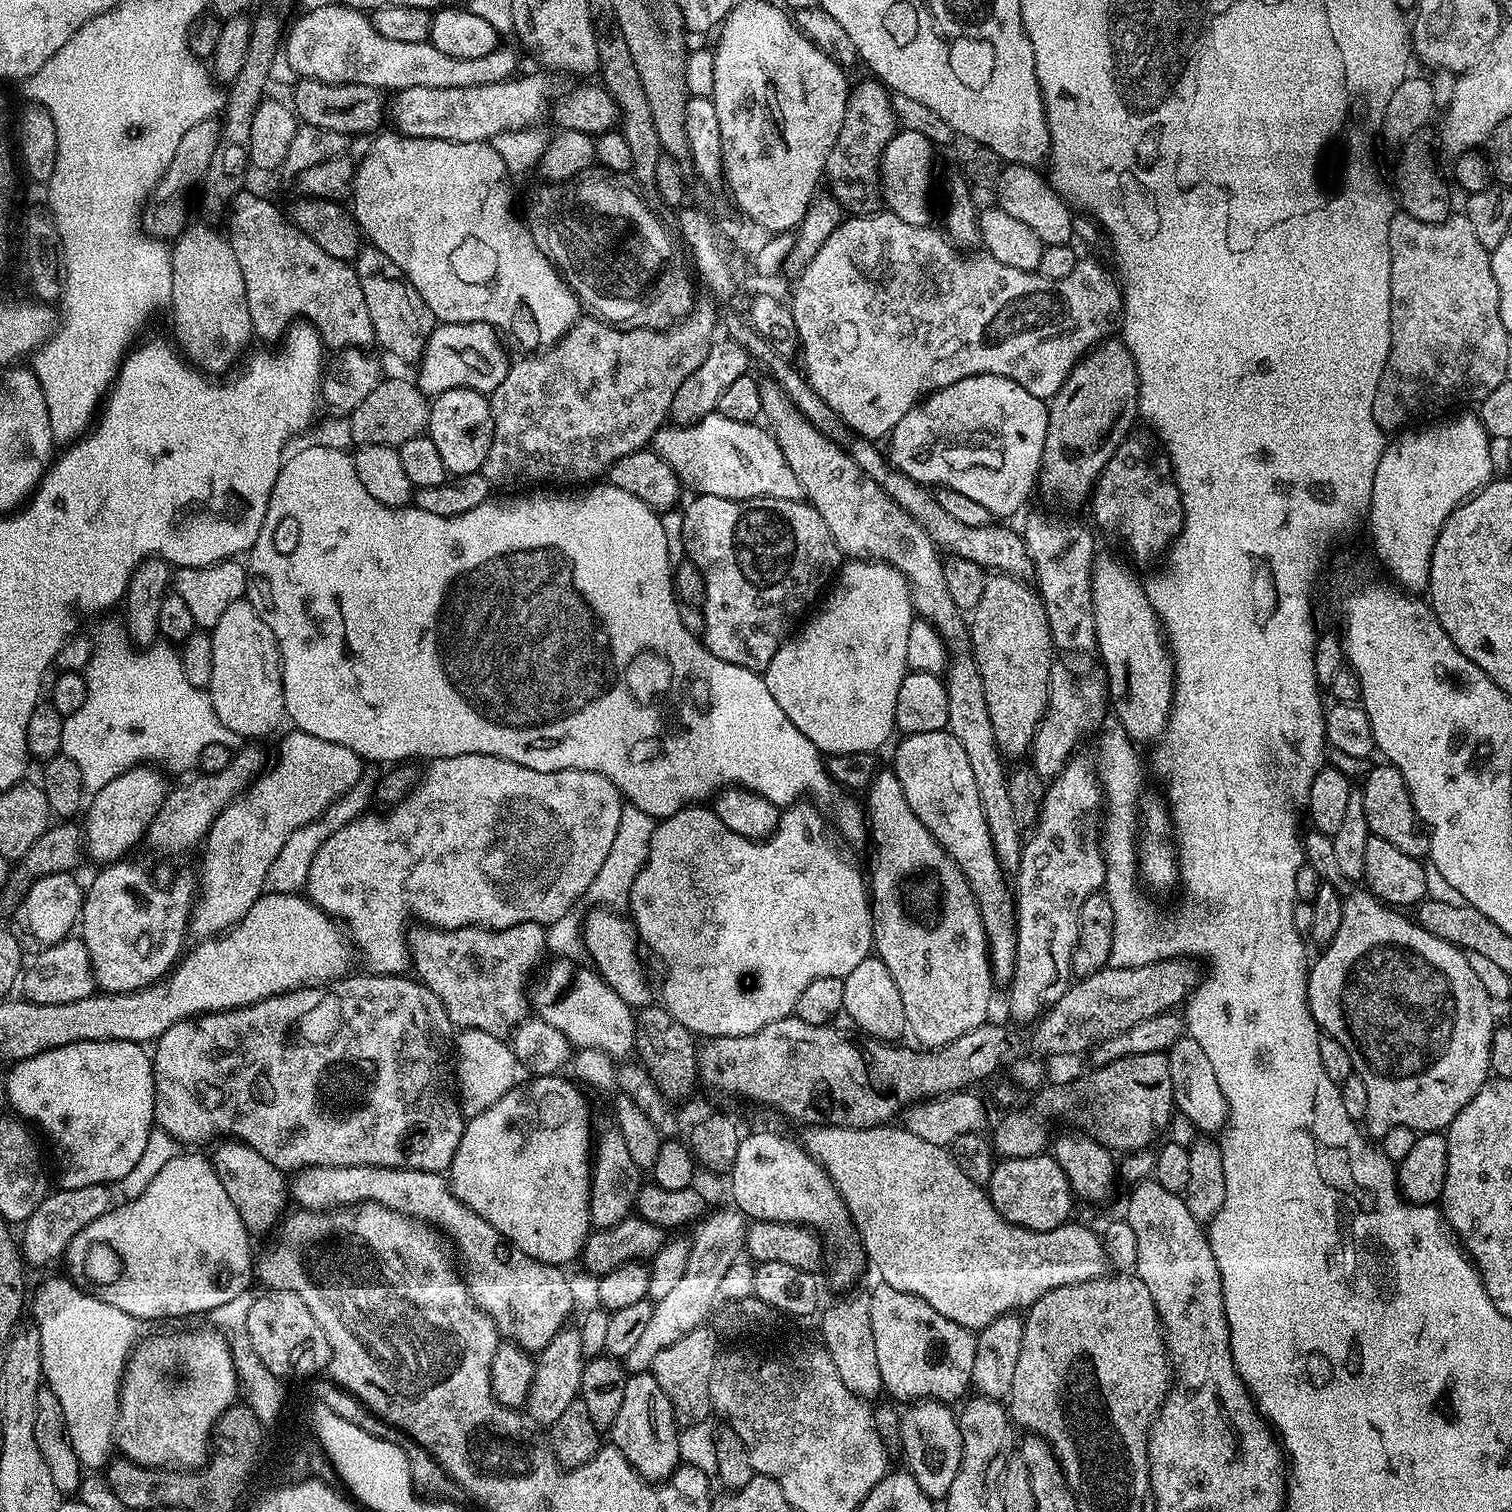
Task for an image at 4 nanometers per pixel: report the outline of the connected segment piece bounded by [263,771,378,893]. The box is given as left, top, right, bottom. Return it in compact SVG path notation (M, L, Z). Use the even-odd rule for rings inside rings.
M368 771L361 773L359 781L350 790L339 796L323 812L322 816L290 834L287 841L283 843L278 858L270 864L270 868L267 870L263 889L272 893L299 893L308 883L310 863L313 861L314 854L321 848L322 843L326 842L327 838L332 837L342 826L356 820L369 809L367 806L369 802L373 801L377 783L376 774L373 775Z

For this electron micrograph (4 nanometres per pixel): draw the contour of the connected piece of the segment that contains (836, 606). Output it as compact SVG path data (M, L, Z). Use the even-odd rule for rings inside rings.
M854 559L839 569L831 588L828 601L819 605L820 613L800 633L784 641L762 675L770 694L774 694L774 702L782 706L786 718L814 742L821 754L875 753L897 731L898 686L902 686L909 671L906 638L914 619L912 589L893 564Z

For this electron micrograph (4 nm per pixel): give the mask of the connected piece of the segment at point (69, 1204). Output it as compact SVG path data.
M105 1184L74 1188L58 1188L47 1193L42 1203L23 1221L22 1238L18 1246L27 1265L44 1266L54 1258L59 1259L78 1230L86 1227L111 1207L111 1189Z

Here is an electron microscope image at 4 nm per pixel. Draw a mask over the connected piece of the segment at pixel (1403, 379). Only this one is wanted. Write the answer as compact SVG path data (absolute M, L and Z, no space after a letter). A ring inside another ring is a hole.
M1407 210L1397 211L1396 217L1390 222L1390 322L1392 323L1392 341L1390 342L1390 354L1386 358L1386 366L1382 370L1382 378L1378 382L1378 390L1374 394L1374 422L1385 433L1392 434L1403 429L1404 424L1427 400L1436 400L1447 380L1453 380L1472 392L1480 392L1481 397L1488 396L1504 380L1509 379L1508 372L1508 340L1510 334L1506 326L1502 326L1502 314L1498 302L1498 282L1494 282L1494 270L1492 269L1492 253L1478 242L1478 233L1474 226L1470 226L1467 215L1449 215L1447 220L1438 222L1422 222L1414 218Z

